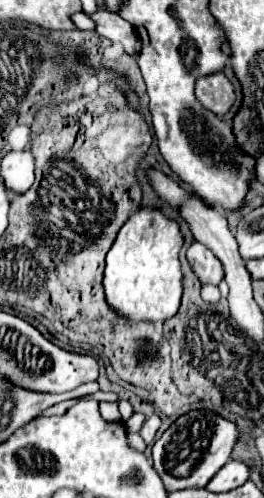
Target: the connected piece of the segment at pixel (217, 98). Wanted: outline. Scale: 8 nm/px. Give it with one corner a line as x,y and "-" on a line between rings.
218,72
214,76
204,76
196,82
196,98
204,108
212,110
218,116
224,116
234,106
236,92
232,82
222,72

